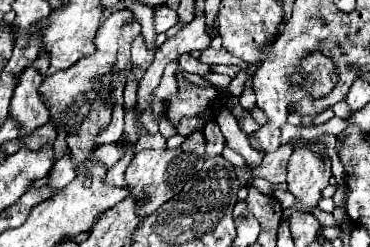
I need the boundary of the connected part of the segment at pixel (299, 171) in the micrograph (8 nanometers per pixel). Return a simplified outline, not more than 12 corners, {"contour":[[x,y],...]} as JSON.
{"contour":[[300,147],[288,161],[296,205],[284,217],[312,213],[330,185],[330,161]]}

